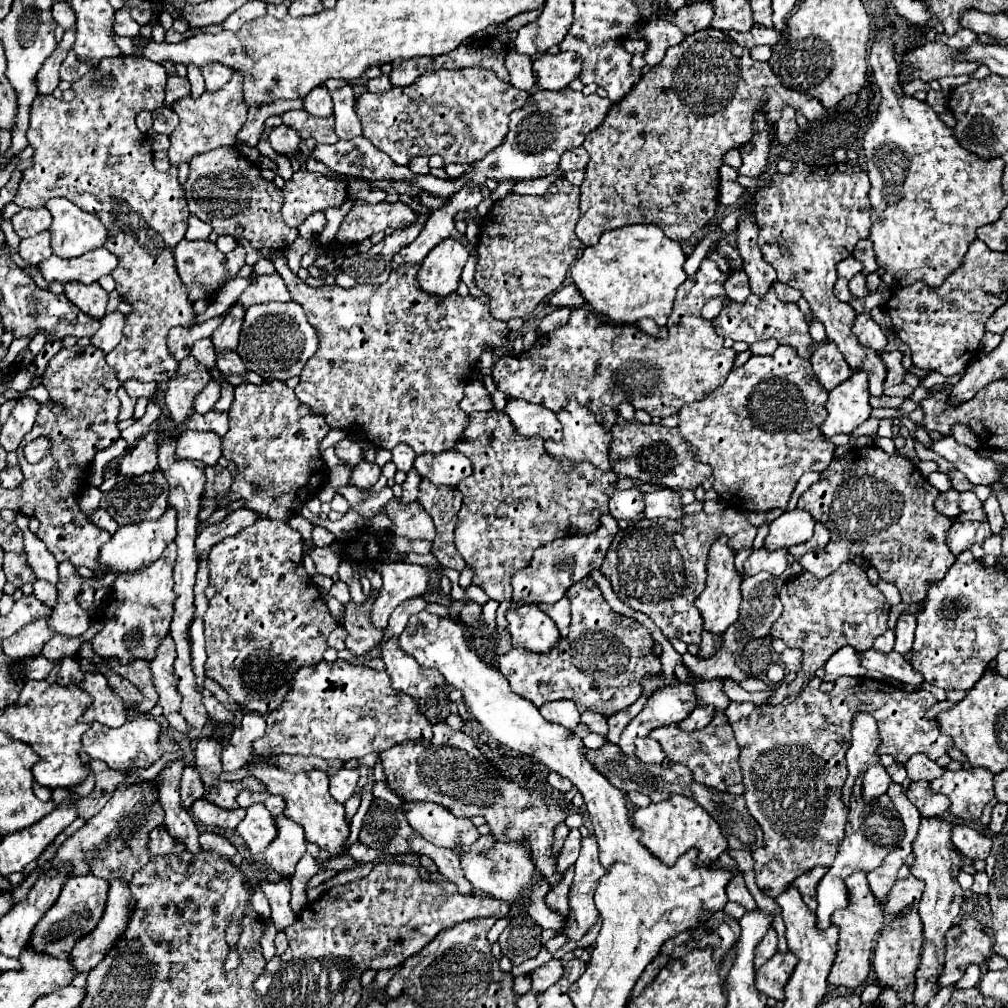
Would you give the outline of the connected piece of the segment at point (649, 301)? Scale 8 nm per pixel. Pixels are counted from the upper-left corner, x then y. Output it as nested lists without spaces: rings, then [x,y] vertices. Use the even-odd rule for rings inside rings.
[[[630,225],[630,227],[620,227],[620,229],[602,233],[600,241],[594,247],[586,247],[582,251],[582,257],[576,259],[576,263],[570,269],[570,277],[574,279],[586,303],[598,315],[606,315],[616,323],[636,323],[642,317],[650,317],[660,327],[664,327],[672,313],[676,287],[682,281],[686,281],[686,273],[682,269],[684,261],[686,261],[686,255],[680,243],[668,239],[658,225]]]

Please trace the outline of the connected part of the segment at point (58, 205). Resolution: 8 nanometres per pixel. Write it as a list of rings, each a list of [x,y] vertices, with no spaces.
[[[54,199],[46,203],[46,209],[52,215],[50,235],[54,255],[62,259],[80,257],[82,253],[104,247],[108,241],[108,231],[100,219],[88,211],[78,209],[68,199]]]

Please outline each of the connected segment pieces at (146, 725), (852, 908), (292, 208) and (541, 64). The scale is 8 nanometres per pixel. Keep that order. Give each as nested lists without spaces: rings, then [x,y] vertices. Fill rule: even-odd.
[[[138,717],[138,719],[128,721],[126,725],[122,725],[118,729],[106,727],[102,723],[92,723],[88,733],[84,733],[84,737],[82,737],[82,745],[84,745],[84,751],[90,757],[102,759],[110,769],[128,771],[134,765],[146,769],[146,767],[150,767],[152,763],[156,763],[162,757],[160,747],[158,747],[158,739],[160,739],[158,721],[152,719],[152,717],[150,719],[148,717]],[[140,753],[144,753],[144,757],[140,757]]]
[[[856,871],[850,877],[846,877],[846,889],[848,889],[848,907],[842,911],[832,913],[832,923],[840,927],[840,939],[838,939],[838,953],[832,965],[832,971],[828,975],[828,983],[836,987],[860,987],[870,973],[870,957],[874,953],[874,937],[878,937],[878,929],[884,925],[884,911],[874,901],[874,895],[870,893],[866,873]]]
[[[296,171],[284,189],[282,217],[286,225],[298,227],[316,211],[338,208],[347,199],[347,185],[326,179],[320,173]]]
[[[544,53],[534,61],[534,77],[540,89],[560,91],[570,85],[580,73],[580,57],[576,53]]]

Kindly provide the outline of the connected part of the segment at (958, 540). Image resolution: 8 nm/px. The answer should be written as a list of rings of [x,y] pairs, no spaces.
[[[954,521],[948,531],[948,547],[954,555],[970,549],[974,543],[984,543],[992,535],[988,521]]]

